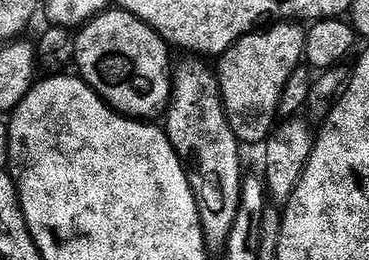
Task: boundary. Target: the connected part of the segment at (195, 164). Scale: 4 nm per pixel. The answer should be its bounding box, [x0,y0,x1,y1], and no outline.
[166,57,245,241]

